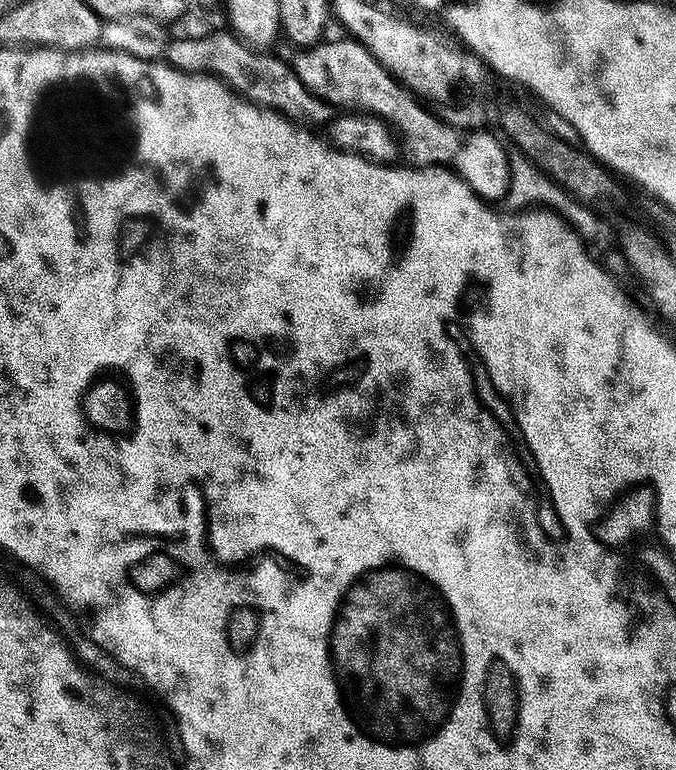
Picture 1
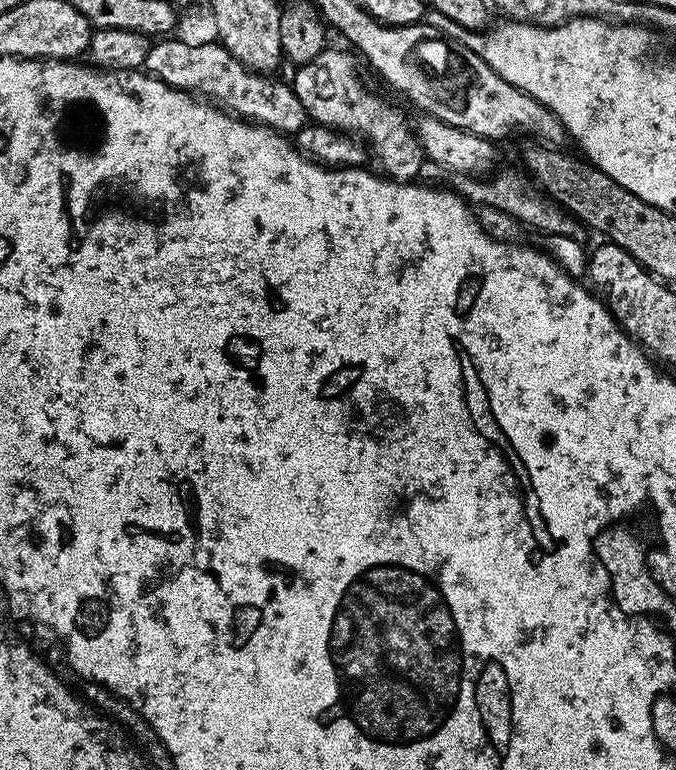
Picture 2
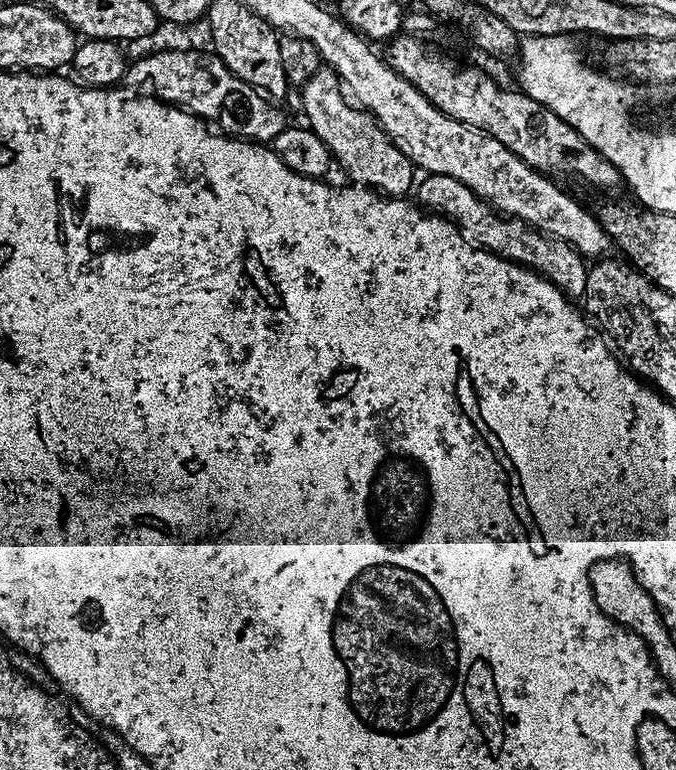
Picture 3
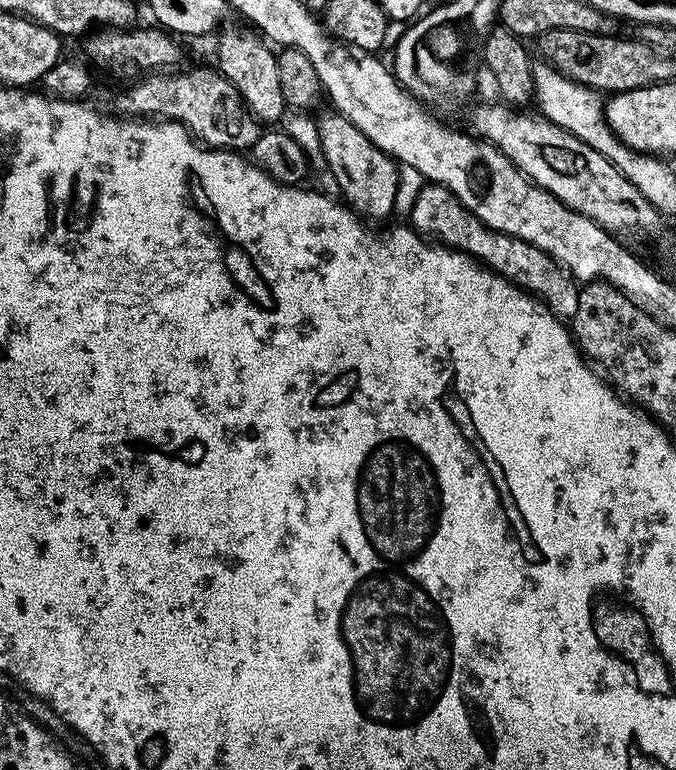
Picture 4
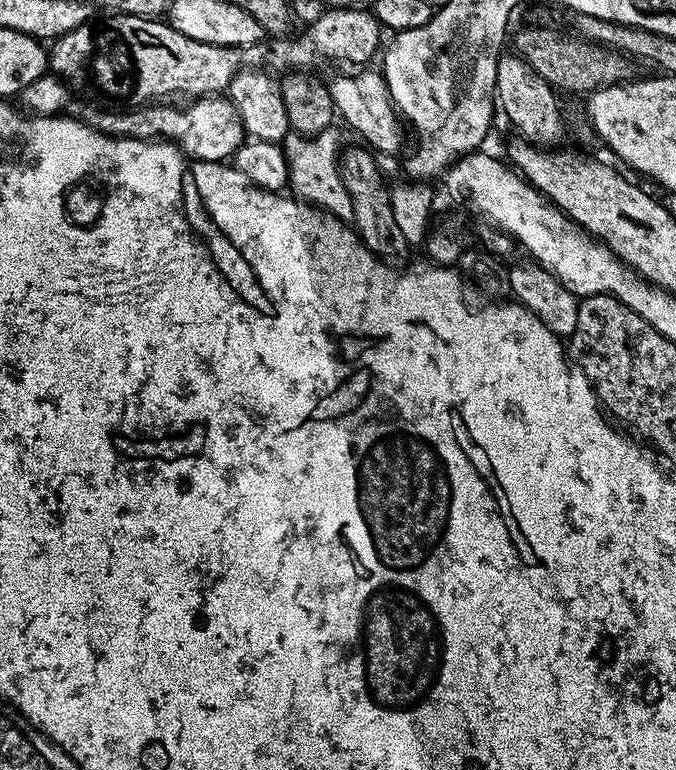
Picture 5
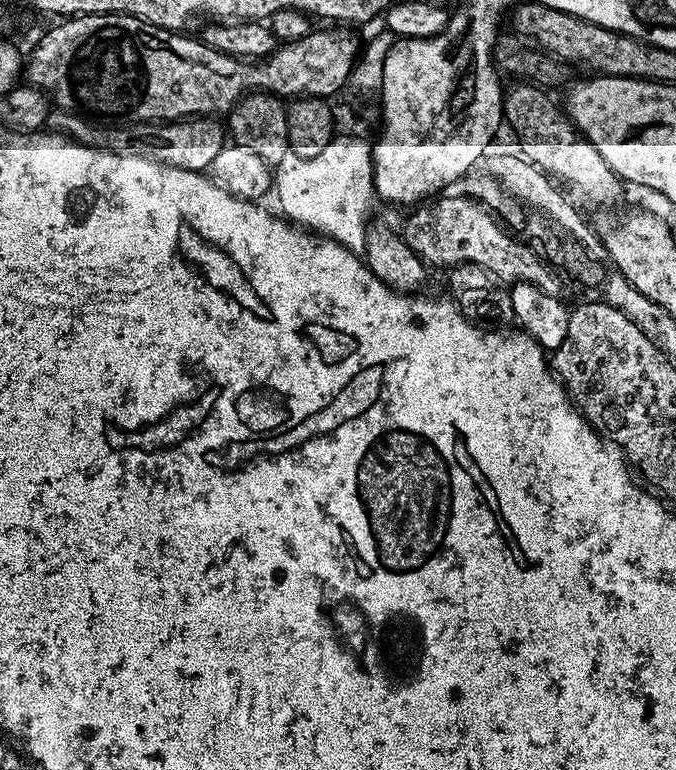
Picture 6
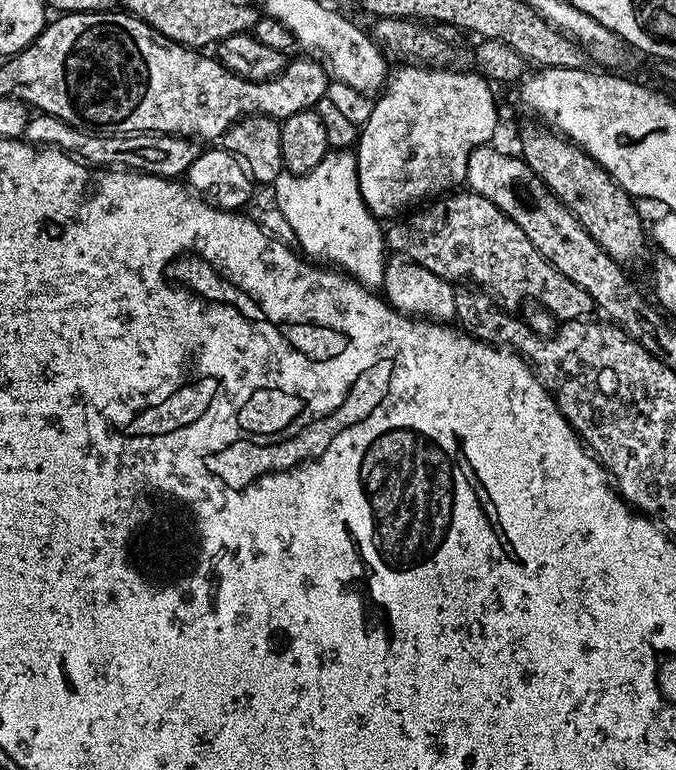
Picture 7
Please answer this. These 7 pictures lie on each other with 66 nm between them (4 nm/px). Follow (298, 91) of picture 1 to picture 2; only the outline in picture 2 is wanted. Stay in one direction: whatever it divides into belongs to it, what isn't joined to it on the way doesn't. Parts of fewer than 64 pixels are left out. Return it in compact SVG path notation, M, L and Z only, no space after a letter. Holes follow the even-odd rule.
M175 38L160 40L157 44L155 41L146 54L143 71L158 77L172 88L207 98L213 105L237 118L265 125L276 132L295 134L310 120L308 111L294 94L291 83L275 84L267 75L251 72L219 42L186 46Z

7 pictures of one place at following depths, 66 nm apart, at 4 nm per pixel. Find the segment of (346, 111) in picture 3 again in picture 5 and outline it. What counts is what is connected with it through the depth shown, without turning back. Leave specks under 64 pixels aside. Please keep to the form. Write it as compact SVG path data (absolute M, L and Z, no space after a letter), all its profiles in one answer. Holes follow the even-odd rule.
M345 147L339 154L342 182L353 202L353 214L350 220L356 235L360 237L361 244L369 248L373 256L385 262L397 262L396 260L402 259L410 251L410 245L394 222L389 189L386 186L384 188L384 180L376 169L377 157L367 147L359 147Z

